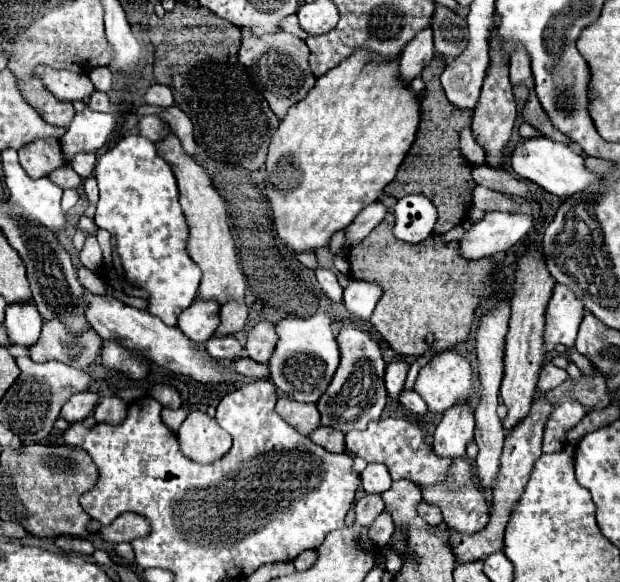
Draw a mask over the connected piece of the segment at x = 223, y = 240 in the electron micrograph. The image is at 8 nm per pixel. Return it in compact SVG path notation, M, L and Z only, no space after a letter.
M175 133L165 137L163 141L157 143L159 155L171 165L177 185L179 185L179 203L183 207L183 213L187 217L189 225L189 239L187 239L187 253L193 259L195 265L201 269L201 283L199 283L199 293L197 297L203 301L217 301L227 303L227 301L243 301L245 293L245 277L239 269L237 253L235 253L235 241L231 235L231 227L227 221L227 207L221 195L215 191L211 185L211 179L207 173L189 157Z

